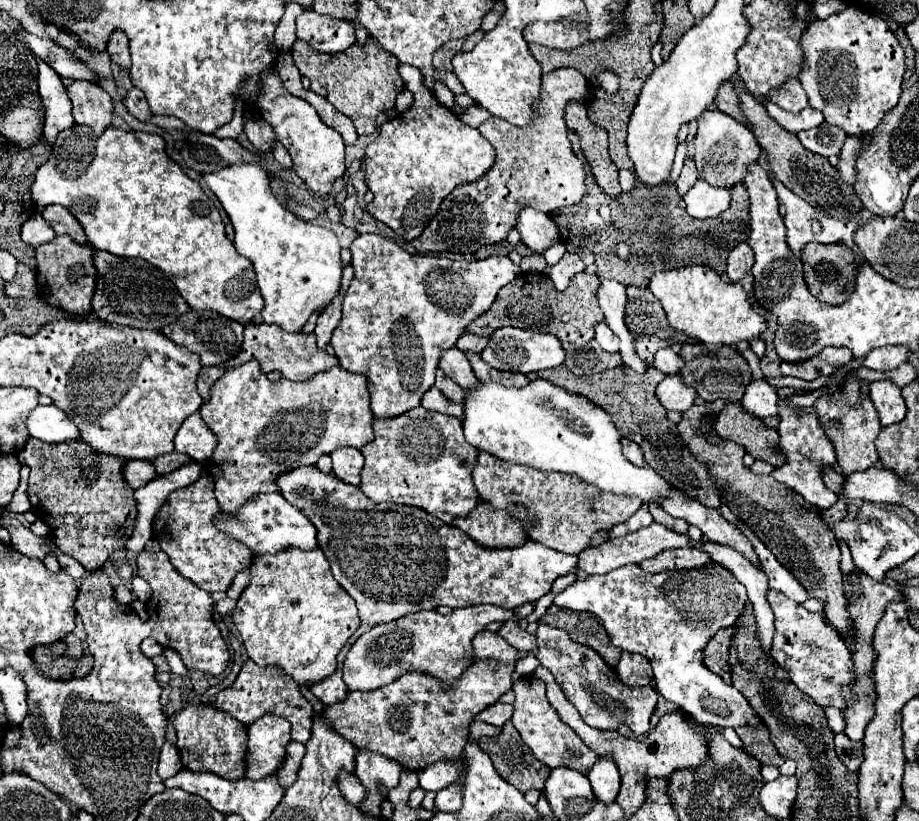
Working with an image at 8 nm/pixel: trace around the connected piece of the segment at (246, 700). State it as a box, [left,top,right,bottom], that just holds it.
[214,659,314,743]

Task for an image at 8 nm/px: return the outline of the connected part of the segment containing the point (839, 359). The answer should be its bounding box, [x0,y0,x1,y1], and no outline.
[780,347,854,381]

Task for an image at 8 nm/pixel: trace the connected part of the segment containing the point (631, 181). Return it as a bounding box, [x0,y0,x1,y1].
[619,169,635,192]

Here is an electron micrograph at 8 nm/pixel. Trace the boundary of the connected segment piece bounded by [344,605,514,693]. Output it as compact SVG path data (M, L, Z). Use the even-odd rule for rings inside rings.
M472 605L466 609L456 609L452 615L440 615L438 611L418 611L416 615L408 615L404 619L398 619L396 623L382 623L380 627L374 627L362 637L358 637L358 641L348 651L344 661L344 681L348 685L348 691L368 693L392 683L394 679L398 679L408 671L424 671L434 677L440 677L442 683L450 685L458 675L462 675L466 667L474 663L472 659L474 635L484 631L484 627L492 621L508 621L508 619L514 619L514 613L508 609L494 607L494 605Z

